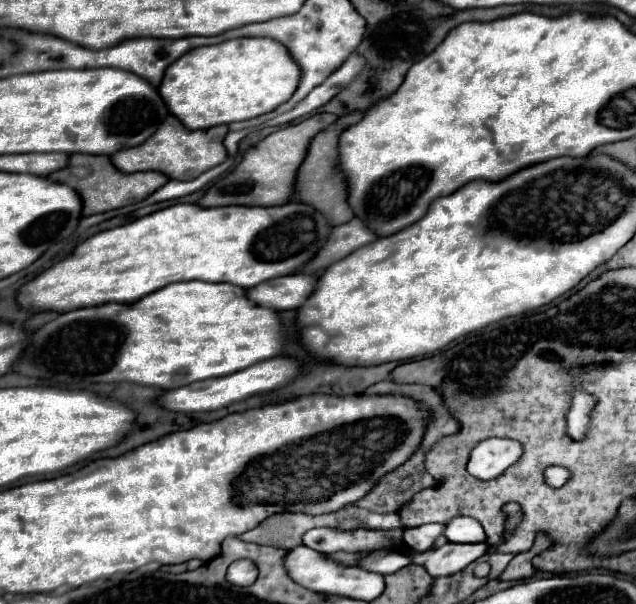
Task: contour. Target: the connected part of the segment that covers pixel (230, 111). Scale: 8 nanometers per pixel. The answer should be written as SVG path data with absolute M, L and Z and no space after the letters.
M269 37L229 39L209 47L197 47L179 57L159 85L171 113L189 129L209 129L223 123L247 121L277 109L289 101L301 81L299 63L289 49Z

